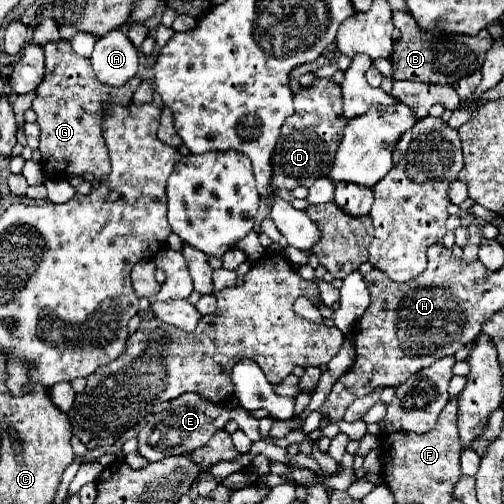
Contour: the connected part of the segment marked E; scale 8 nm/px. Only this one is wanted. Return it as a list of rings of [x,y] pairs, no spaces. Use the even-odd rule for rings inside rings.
[[[189,392],[189,394],[181,394],[179,398],[171,400],[169,410],[155,414],[145,428],[141,428],[139,432],[139,448],[137,452],[147,458],[149,462],[159,462],[161,458],[167,456],[177,456],[177,454],[189,454],[195,448],[205,446],[205,442],[209,442],[209,438],[221,430],[229,420],[235,420],[239,424],[241,430],[245,430],[245,434],[249,436],[251,442],[257,442],[261,438],[259,434],[259,420],[251,418],[241,406],[233,408],[233,410],[225,410],[223,406],[215,404],[215,402],[207,402],[205,398]]]

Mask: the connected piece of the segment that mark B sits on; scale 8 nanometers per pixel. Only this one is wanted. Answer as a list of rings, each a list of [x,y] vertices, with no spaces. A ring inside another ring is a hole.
[[[399,12],[399,20],[393,20],[393,26],[399,30],[399,38],[393,44],[389,56],[393,64],[393,80],[413,80],[423,84],[455,84],[465,74],[479,70],[485,54],[493,46],[493,38],[487,30],[481,30],[477,36],[453,34],[453,36],[435,36],[417,26],[417,20],[409,12]],[[435,38],[435,46],[433,46]]]

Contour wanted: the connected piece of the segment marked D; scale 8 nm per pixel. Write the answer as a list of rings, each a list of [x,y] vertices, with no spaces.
[[[329,78],[317,80],[313,86],[301,88],[301,92],[295,94],[295,114],[285,120],[273,154],[275,174],[271,184],[275,190],[293,190],[297,186],[311,188],[315,180],[329,174],[347,124],[347,118],[341,114],[341,102],[341,86]]]

